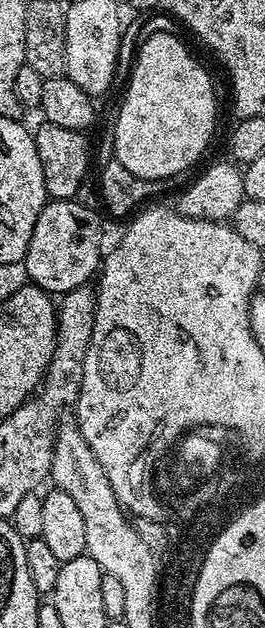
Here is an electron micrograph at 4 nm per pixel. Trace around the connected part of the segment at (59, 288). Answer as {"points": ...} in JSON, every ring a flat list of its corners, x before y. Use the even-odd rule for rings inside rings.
{"points":[[78,199,68,201,47,200,46,206,42,208,36,219,36,227,32,227,32,239,28,243,28,251,24,262,26,276,29,284,39,285,45,293,61,295,87,284,99,272,104,260,102,221,88,206,81,205,80,202,81,200]]}

